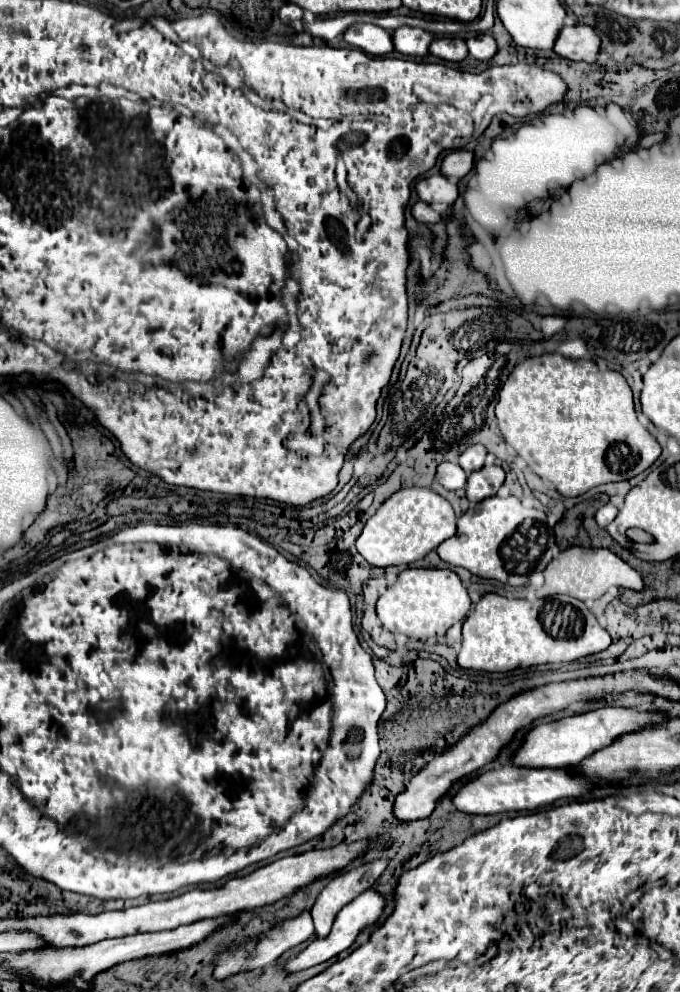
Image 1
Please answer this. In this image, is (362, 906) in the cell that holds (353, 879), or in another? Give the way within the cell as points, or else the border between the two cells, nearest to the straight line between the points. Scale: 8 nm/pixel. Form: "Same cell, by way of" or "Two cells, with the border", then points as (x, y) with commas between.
Two cells, with the border (316, 938), (324, 939), (328, 937), (339, 911), (345, 905), (352, 903), (353, 899), (356, 899), (367, 889), (374, 888)

